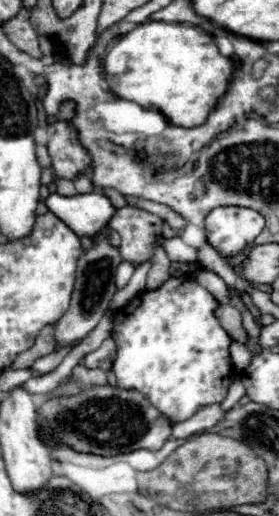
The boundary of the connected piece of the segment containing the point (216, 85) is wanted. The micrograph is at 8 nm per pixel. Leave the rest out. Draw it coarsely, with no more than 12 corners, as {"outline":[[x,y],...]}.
{"outline":[[138,25],[104,57],[116,97],[206,121],[232,59],[208,33]]}

